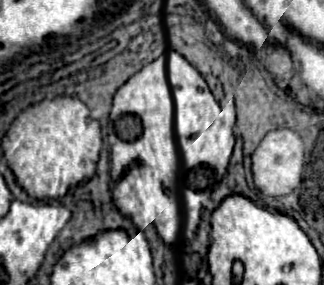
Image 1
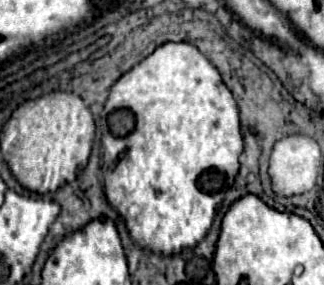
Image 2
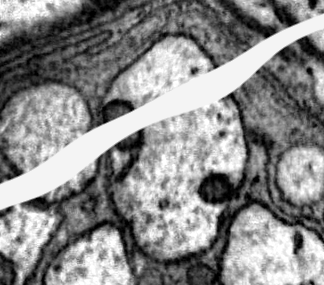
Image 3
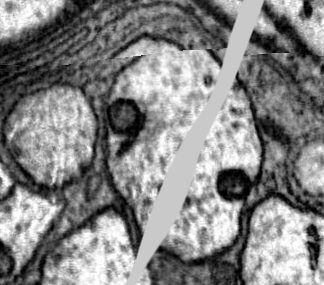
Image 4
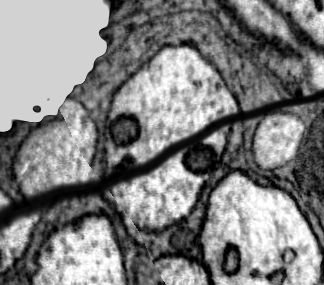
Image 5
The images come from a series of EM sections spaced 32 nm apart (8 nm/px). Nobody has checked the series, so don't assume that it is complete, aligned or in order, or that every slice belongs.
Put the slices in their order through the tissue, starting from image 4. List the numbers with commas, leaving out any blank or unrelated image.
4, 3, 2, 5, 1

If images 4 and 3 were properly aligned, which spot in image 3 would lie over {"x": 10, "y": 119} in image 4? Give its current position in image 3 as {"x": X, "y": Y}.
{"x": 5, "y": 113}

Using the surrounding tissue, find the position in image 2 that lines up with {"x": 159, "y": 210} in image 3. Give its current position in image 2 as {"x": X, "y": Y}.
{"x": 154, "y": 200}

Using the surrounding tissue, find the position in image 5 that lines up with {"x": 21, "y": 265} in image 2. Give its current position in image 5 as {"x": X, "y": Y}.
{"x": 14, "y": 251}

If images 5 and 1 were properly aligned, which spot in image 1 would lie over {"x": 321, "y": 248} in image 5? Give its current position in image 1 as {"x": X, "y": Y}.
{"x": 322, "y": 258}

